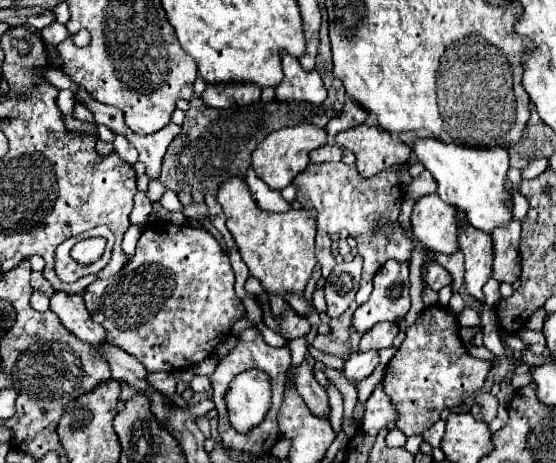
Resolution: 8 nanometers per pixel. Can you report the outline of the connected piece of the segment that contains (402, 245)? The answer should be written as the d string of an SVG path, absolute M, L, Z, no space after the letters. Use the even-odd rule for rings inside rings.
M310 163L292 183L296 187L296 199L302 207L316 209L316 257L322 265L322 277L328 277L332 271L332 255L330 255L330 233L346 229L350 237L358 243L358 253L364 259L362 283L356 293L356 303L362 305L368 301L372 293L372 279L378 267L382 267L388 259L410 261L412 241L404 235L398 225L398 213L402 205L402 183L396 173L408 165L392 167L380 171L378 175L364 179L358 175L356 165L344 163Z

